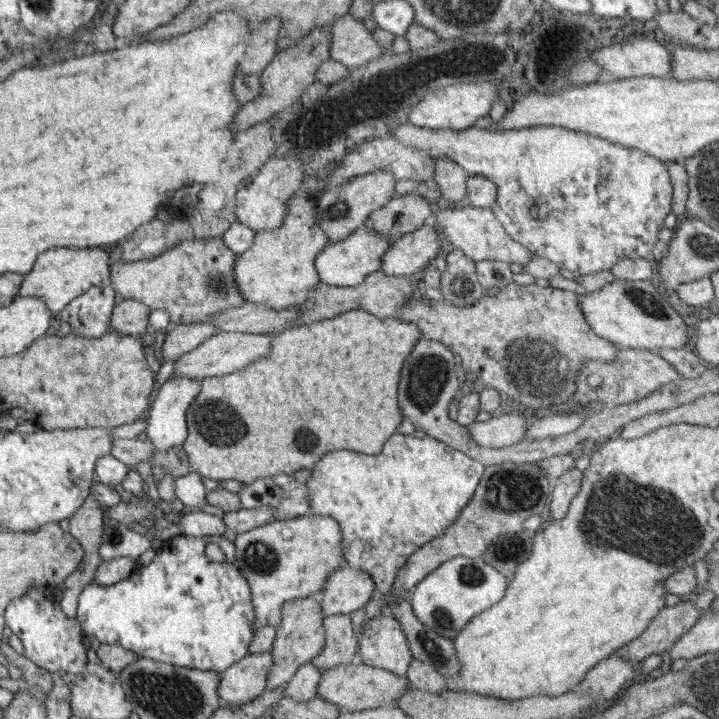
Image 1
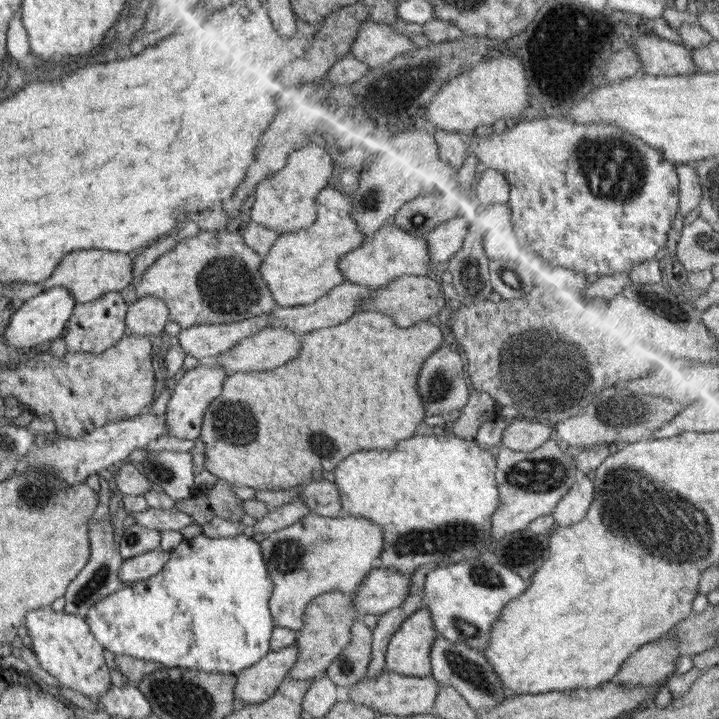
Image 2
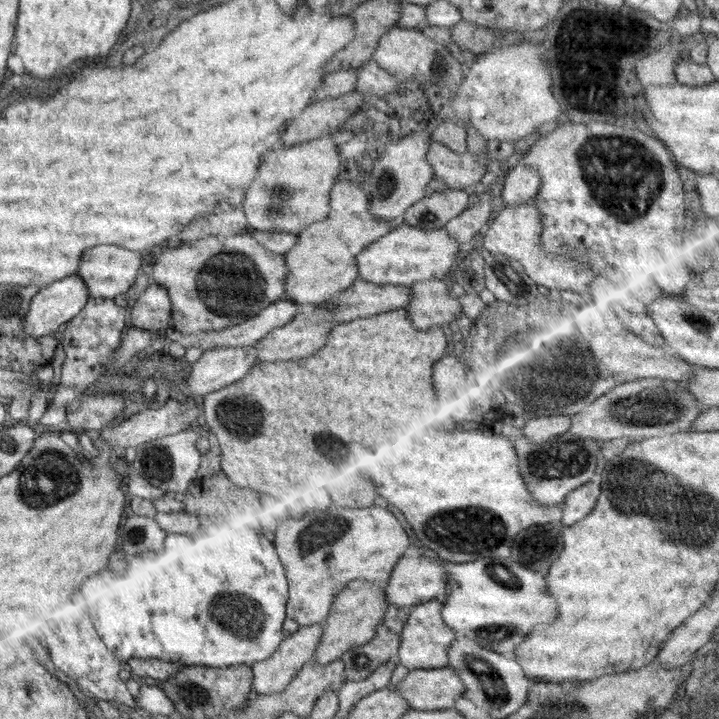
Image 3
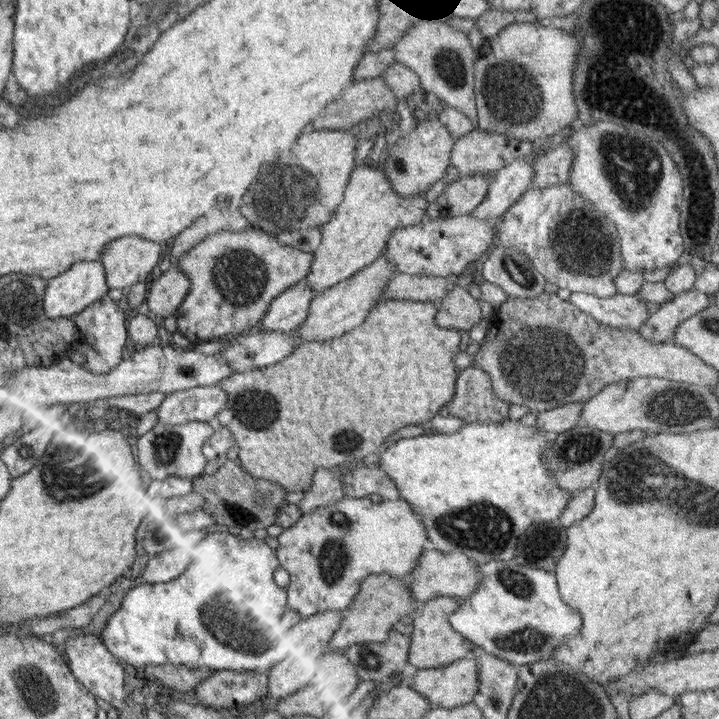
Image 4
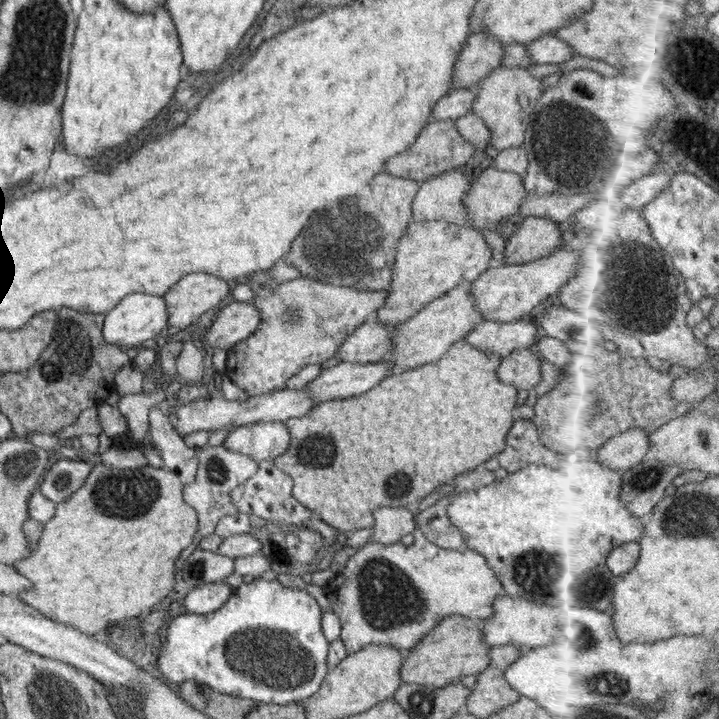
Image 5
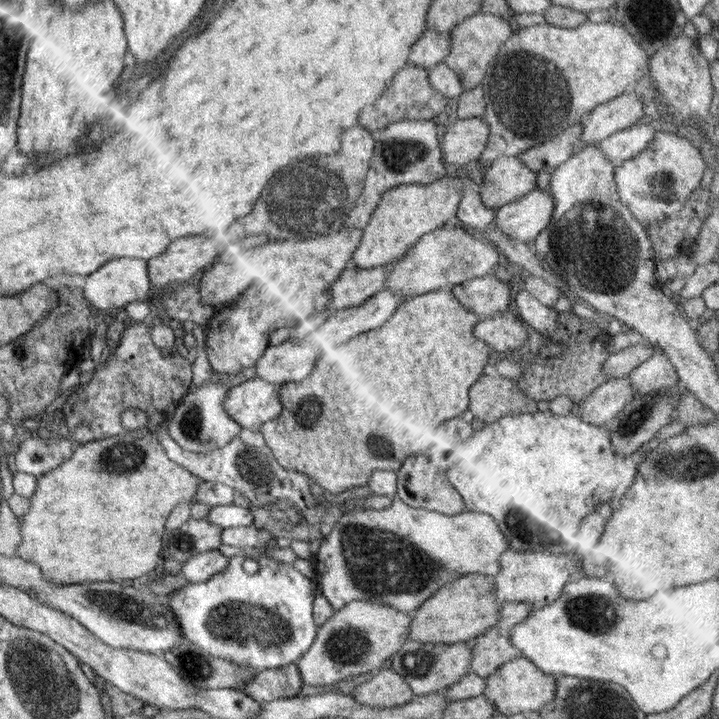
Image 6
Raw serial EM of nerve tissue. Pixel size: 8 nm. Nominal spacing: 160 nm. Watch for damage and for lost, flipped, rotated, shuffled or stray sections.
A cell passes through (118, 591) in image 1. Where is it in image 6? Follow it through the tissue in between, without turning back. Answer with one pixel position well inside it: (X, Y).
(265, 620)

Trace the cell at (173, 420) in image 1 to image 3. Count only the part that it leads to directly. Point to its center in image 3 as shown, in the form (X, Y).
(217, 368)

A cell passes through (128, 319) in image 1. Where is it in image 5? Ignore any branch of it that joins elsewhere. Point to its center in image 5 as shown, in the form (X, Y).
(236, 322)

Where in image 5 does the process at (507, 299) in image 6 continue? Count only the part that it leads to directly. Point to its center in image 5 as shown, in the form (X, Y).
(502, 339)

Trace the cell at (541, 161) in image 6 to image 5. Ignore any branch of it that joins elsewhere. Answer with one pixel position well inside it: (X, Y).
(558, 208)

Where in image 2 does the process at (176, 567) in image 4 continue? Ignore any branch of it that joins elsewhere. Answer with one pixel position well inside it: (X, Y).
(149, 565)

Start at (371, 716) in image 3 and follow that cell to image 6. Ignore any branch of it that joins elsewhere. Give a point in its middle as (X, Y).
(464, 716)

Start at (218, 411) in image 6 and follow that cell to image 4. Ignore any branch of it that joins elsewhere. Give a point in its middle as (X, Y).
(169, 450)

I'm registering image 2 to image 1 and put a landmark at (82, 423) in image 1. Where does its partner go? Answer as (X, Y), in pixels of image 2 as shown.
(86, 426)

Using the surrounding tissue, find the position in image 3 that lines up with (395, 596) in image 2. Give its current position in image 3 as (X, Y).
(395, 591)

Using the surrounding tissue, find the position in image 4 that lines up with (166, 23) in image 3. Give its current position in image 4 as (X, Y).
(165, 16)

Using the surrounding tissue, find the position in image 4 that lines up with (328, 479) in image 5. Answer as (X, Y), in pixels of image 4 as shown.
(289, 435)

